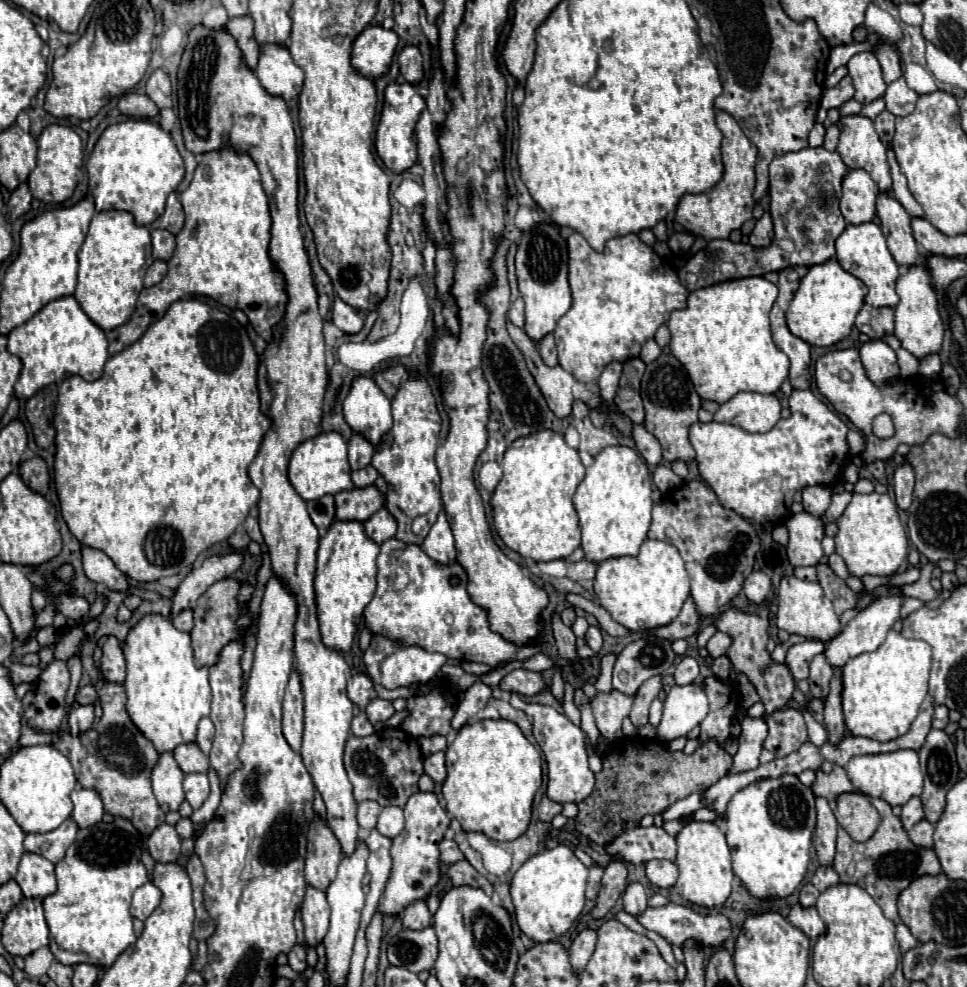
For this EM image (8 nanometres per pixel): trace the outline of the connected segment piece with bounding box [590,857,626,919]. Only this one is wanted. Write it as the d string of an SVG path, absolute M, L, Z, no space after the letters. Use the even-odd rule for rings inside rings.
M614 857L614 861L604 869L602 887L596 899L596 905L592 909L592 919L604 919L614 903L620 899L620 895L626 889L626 865L620 861L620 857Z

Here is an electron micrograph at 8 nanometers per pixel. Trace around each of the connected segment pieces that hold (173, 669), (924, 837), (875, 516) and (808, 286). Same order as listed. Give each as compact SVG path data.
M146 615L124 641L124 657L126 657L126 681L124 691L128 695L126 711L132 723L152 741L158 753L174 751L182 743L192 743L196 739L196 729L202 717L210 715L210 685L208 685L208 669L198 669L194 665L190 635L178 631L166 617L162 615Z
M922 819L920 823L916 823L910 831L908 831L908 837L914 845L920 845L920 847L926 847L930 849L932 847L932 833L934 833L934 825L930 825L926 819Z
M854 493L850 505L836 523L838 523L838 535L834 537L836 553L844 559L852 577L858 579L866 575L890 577L898 571L898 567L908 555L908 537L900 523L898 507L888 495Z
M836 259L812 265L808 273L800 279L800 287L794 293L794 299L790 301L790 307L786 311L788 329L810 345L830 347L850 335L854 317L864 305L866 293L866 285L848 271L844 271Z

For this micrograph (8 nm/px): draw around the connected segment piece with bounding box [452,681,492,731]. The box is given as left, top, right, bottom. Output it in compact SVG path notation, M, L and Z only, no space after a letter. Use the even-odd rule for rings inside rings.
M476 681L466 693L464 699L458 703L456 707L456 715L452 719L452 729L458 731L464 723L472 721L488 703L488 699L492 697L492 689L480 681Z

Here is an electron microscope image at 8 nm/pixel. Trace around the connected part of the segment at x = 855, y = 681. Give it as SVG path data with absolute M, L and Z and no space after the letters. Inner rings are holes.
M890 631L886 641L872 653L862 653L850 659L842 667L842 709L846 729L856 737L868 737L874 741L892 741L902 737L910 723L916 719L920 703L928 693L928 675L930 675L930 655L932 649L926 641L906 639L896 631Z

